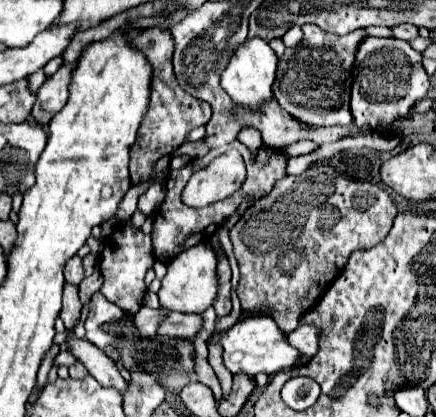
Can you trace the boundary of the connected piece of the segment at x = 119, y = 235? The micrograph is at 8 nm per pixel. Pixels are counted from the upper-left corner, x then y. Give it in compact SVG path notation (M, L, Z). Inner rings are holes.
M121 224L117 226L117 230L109 236L109 240L105 240L105 248L99 256L99 268L103 274L103 286L101 286L101 294L117 304L119 308L127 310L127 312L137 312L143 304L143 296L147 292L145 286L145 272L147 268L151 268L155 262L155 256L151 252L151 236L145 236L139 228L131 226L131 224ZM107 244L109 244L109 254L107 254Z

